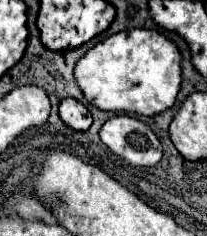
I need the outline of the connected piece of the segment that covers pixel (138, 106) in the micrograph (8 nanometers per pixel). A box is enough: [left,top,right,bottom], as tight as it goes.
[74,29,182,115]

